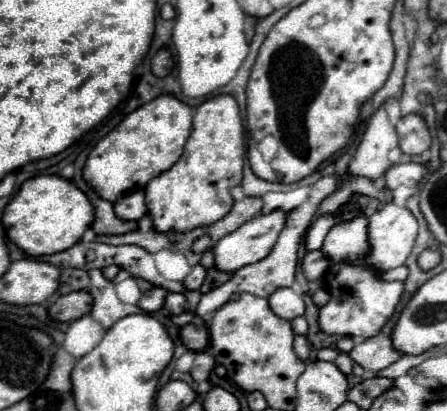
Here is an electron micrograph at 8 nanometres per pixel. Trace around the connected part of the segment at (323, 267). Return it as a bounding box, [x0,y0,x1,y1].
[302,250,330,282]

